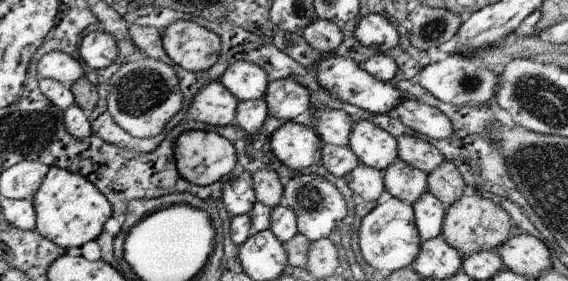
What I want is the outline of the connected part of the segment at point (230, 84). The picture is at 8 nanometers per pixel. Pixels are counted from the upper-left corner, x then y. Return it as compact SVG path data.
M244 59L229 64L219 81L239 102L262 99L270 82L267 72L262 67Z

